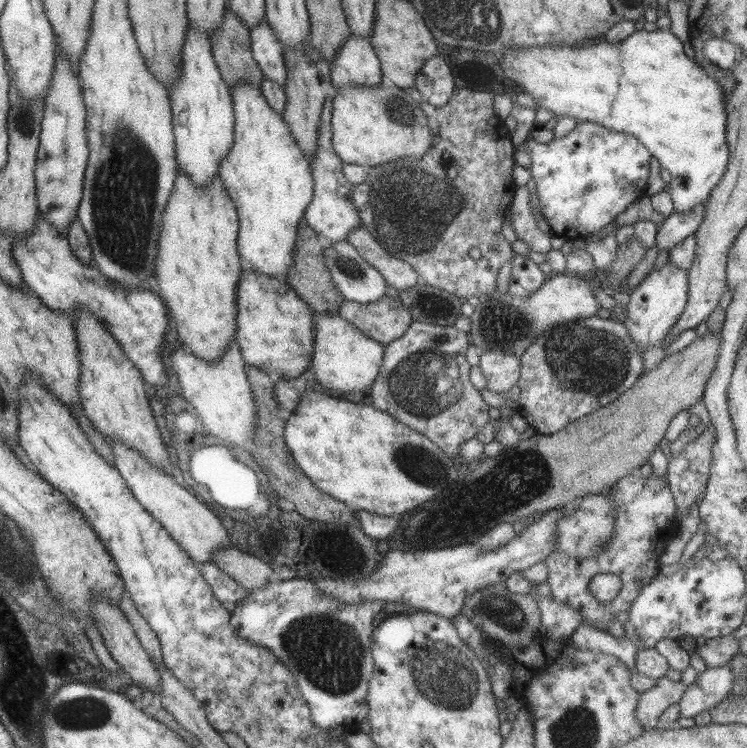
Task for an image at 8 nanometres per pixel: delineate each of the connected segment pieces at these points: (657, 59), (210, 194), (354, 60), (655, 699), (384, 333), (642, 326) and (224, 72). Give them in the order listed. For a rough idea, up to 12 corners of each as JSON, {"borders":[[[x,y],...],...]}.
{"borders":[[[670,30],[520,47],[501,70],[555,118],[632,134],[705,202],[721,85]],[[178,168],[155,281],[185,352],[237,328],[238,216]],[[349,34],[328,64],[334,88],[385,81],[369,40]],[[666,677],[639,694],[635,719],[650,730],[687,685]],[[396,297],[343,300],[338,315],[381,345],[411,324]],[[667,261],[630,292],[622,322],[637,353],[663,346],[688,295]],[[229,10],[210,48],[228,87],[259,87],[248,29]]]}

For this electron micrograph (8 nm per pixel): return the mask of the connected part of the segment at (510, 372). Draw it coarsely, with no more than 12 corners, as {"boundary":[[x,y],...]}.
{"boundary":[[483,351],[485,390],[507,393],[519,380],[515,353]]}

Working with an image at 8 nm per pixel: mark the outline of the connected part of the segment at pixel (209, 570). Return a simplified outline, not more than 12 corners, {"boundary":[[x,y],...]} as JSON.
{"boundary":[[195,562],[211,592],[228,611],[247,589],[213,562]]}

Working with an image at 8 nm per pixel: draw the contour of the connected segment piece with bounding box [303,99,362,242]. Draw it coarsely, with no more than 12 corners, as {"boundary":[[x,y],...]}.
{"boundary":[[331,99],[319,114],[308,160],[313,196],[303,218],[323,241],[362,226],[354,186],[331,147]]}

